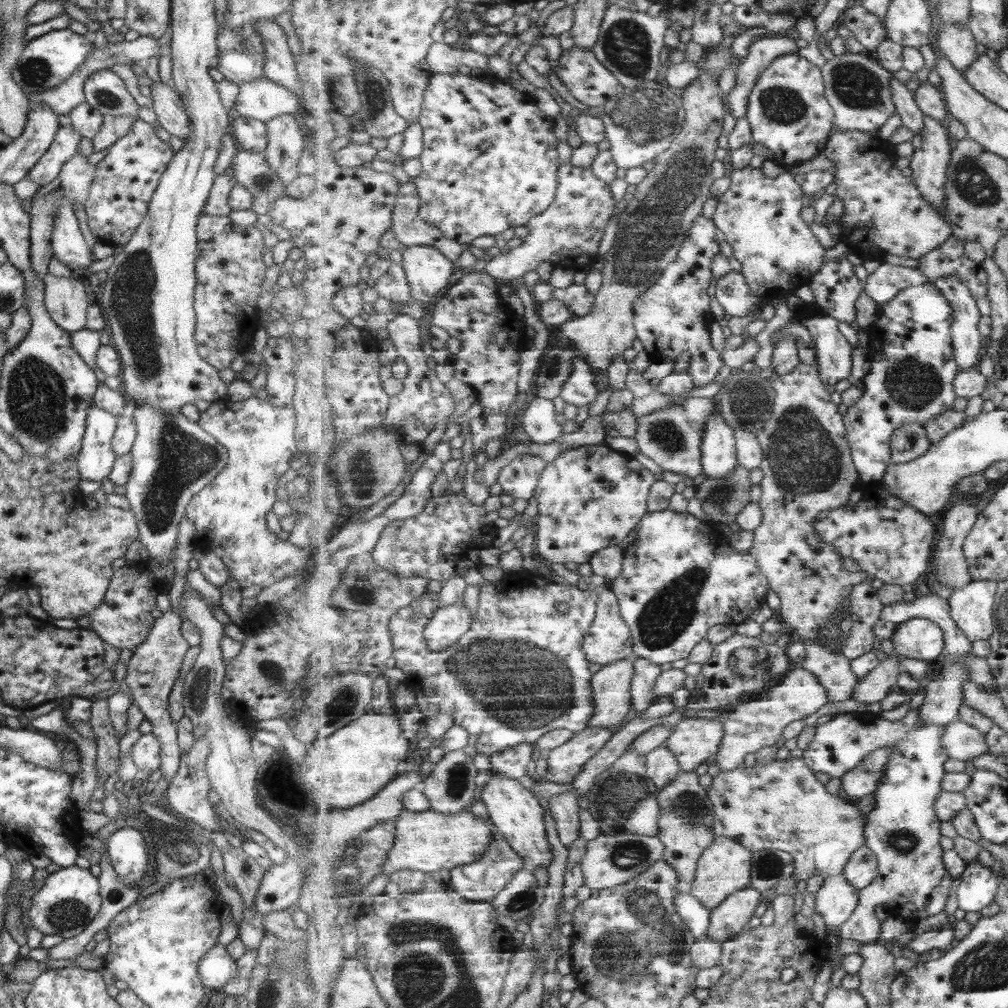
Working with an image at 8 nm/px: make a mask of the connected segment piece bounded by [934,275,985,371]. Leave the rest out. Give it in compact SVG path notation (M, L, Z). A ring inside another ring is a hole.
M953 275L939 277L934 285L942 290L954 308L952 334L955 358L960 371L978 368L985 345L978 327L982 316L977 306L977 298L959 277Z

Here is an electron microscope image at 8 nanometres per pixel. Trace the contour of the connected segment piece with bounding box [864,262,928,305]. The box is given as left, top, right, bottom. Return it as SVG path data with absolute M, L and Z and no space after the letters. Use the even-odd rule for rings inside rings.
M880 262L878 268L868 275L864 290L878 305L882 305L910 286L927 283L926 274L917 267Z

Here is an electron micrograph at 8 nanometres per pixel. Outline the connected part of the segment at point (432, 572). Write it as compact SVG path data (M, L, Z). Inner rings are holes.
M460 468L448 489L440 497L433 497L428 501L428 505L422 512L413 518L401 518L394 520L385 527L381 534L375 550L372 552L375 562L385 570L391 571L400 577L418 577L429 580L438 580L443 582L453 576L469 575L469 571L476 573L476 570L482 565L479 560L479 550L484 548L493 548L493 541L499 534L499 529L493 523L487 520L487 509L482 505L475 505L463 493L463 484L465 476Z

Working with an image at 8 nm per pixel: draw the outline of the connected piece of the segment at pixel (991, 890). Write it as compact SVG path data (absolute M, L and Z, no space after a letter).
M977 860L969 862L956 890L958 908L980 913L997 900L1001 878Z

